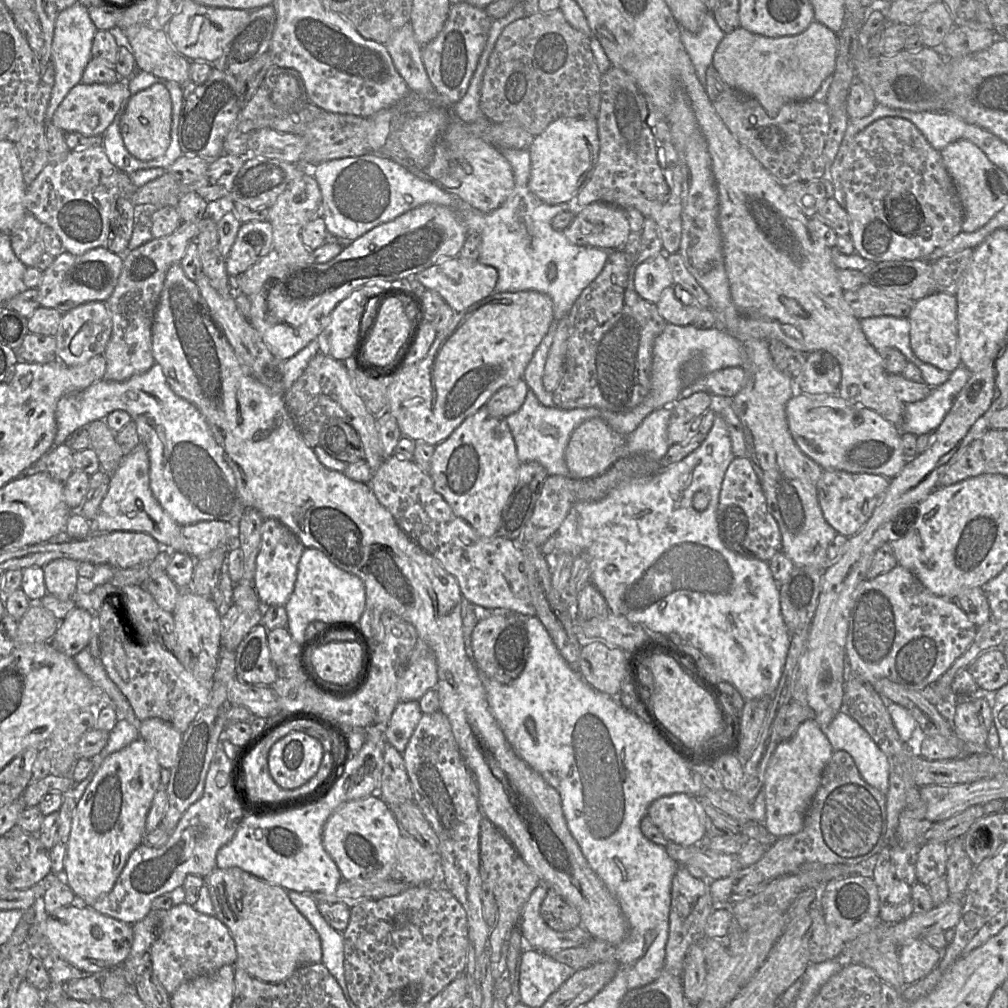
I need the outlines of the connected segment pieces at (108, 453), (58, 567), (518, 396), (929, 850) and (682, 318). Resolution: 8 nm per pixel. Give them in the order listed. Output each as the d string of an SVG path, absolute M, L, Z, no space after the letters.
M105 419L87 425L90 447L98 456L101 469L112 474L121 464L124 454L116 441L116 433L111 430Z
M60 558L43 566L47 593L61 600L73 599L79 563L69 558Z
M521 379L496 391L484 405L497 418L505 418L517 412L525 401L529 387Z
M925 842L916 862L917 881L929 885L933 880L946 876L949 857L948 846L941 842Z
M673 287L664 289L656 306L666 323L678 326L692 324L701 309L704 309L696 304L684 304L676 297Z

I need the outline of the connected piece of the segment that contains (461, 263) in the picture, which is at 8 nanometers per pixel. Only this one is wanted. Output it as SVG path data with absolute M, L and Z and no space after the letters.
M456 256L439 261L415 277L427 290L439 294L455 313L459 313L493 293L498 272L494 267L482 264L478 260Z

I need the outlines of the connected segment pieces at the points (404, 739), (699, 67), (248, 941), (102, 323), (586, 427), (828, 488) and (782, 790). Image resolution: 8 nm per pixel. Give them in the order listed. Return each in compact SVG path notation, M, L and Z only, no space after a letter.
M418 701L399 702L385 727L386 742L403 754L422 715Z
M712 13L705 15L699 32L691 33L681 29L682 44L689 55L697 78L704 88L706 70L712 65L714 52L724 35L725 33L717 25Z
M239 867L215 868L204 878L216 917L228 928L235 942L235 965L250 976L266 983L277 984L291 977L302 966L322 962L320 936L289 899L287 891L292 890L285 890L276 883L261 880Z
M105 302L81 304L63 314L56 338L58 361L69 367L86 363L92 357L103 355L112 333L112 319Z
M591 418L580 424L570 435L565 448L564 459L570 476L590 478L607 471L625 454L626 437L613 430L601 418Z
M823 470L817 482L817 497L825 520L838 534L846 537L855 535L865 525L884 497L890 480L877 474Z
M813 719L805 720L791 738L777 746L768 763L763 784L766 803L764 825L774 838L793 835L802 830L805 814L833 752L823 729Z

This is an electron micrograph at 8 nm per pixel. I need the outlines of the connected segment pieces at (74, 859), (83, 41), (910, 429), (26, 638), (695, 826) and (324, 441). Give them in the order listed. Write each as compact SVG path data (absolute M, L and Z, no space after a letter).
M140 737L103 760L77 803L64 859L63 879L76 895L77 902L91 907L97 899L110 892L132 851L143 843L146 817L160 787L161 769L156 750Z
M78 1L58 13L51 47L51 62L55 69L55 81L46 110L46 126L51 122L53 114L69 91L81 82L82 74L92 58L92 44L97 31L97 27L90 18L88 8Z
M959 365L950 373L945 383L932 387L924 399L907 403L903 419L898 426L900 431L915 436L929 431L936 431L951 409L961 389L969 380L970 374L966 367Z
M29 600L27 611L17 622L15 647L50 641L60 622L40 605L40 600Z
M676 793L654 800L647 815L670 843L695 846L706 835L696 806L687 794Z
M329 419L322 427L319 446L331 457L352 464L364 458L364 447L357 431L348 421Z

